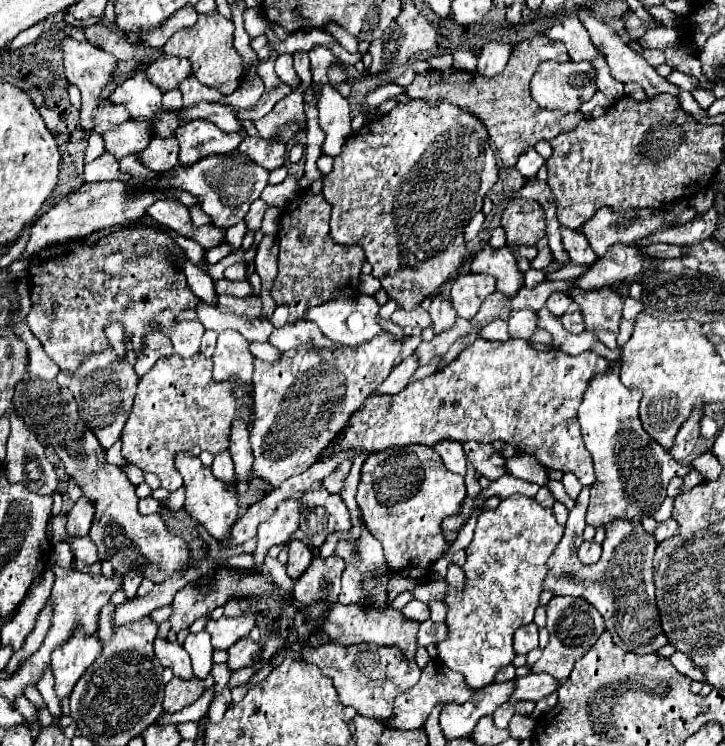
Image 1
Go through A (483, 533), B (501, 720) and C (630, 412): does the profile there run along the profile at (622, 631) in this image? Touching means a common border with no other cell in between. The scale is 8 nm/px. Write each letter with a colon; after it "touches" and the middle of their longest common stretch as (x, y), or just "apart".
A: touches (548, 558)
B: apart
C: touches (622, 518)

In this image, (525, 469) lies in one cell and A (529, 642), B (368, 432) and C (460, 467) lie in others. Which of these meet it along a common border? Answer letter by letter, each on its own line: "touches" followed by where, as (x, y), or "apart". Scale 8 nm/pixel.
A: apart
B: touches (534, 458)
C: apart

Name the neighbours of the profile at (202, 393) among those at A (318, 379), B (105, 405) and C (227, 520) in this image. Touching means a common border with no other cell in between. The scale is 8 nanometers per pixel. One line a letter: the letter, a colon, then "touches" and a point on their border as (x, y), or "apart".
A: touches (253, 409)
B: touches (130, 411)
C: touches (175, 466)

